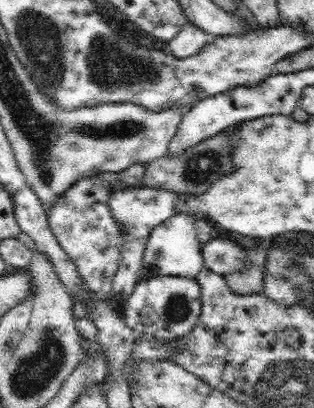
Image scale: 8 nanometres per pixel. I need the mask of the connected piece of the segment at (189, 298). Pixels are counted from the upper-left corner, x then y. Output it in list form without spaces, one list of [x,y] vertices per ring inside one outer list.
[[[150,276],[136,284],[124,310],[121,310],[126,326],[145,337],[153,337],[164,343],[188,336],[201,315],[201,288],[196,278],[180,276]]]

